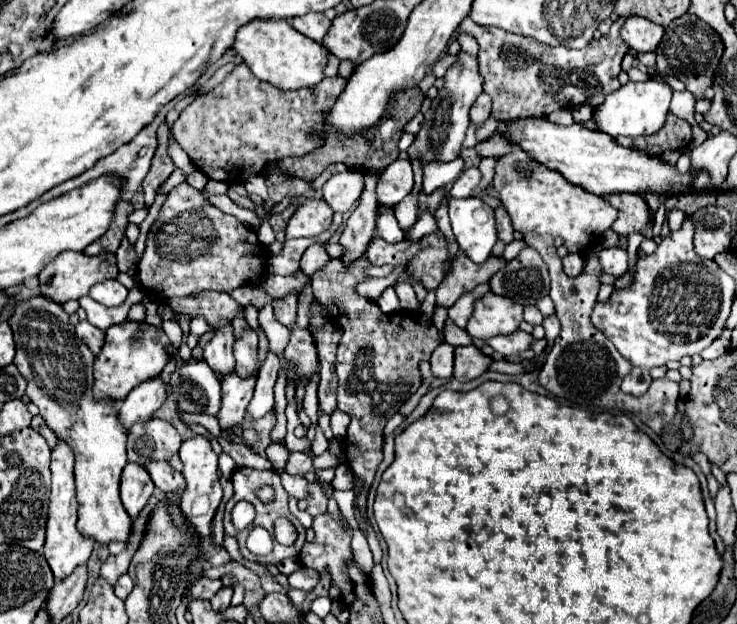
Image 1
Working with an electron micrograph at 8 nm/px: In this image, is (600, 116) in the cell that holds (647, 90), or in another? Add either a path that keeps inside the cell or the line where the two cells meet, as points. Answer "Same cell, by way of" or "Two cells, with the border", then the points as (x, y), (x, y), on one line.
Same cell, by way of (627, 111)

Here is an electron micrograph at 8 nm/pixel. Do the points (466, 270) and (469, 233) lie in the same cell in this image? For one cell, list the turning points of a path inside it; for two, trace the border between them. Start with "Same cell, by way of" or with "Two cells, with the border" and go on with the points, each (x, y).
Two cells, with the border (460, 250), (469, 257), (469, 260), (477, 264), (483, 263), (491, 256)

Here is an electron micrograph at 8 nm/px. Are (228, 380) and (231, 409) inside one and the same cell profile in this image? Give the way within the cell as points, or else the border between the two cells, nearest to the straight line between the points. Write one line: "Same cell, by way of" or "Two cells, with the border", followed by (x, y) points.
Same cell, by way of (233, 395)

